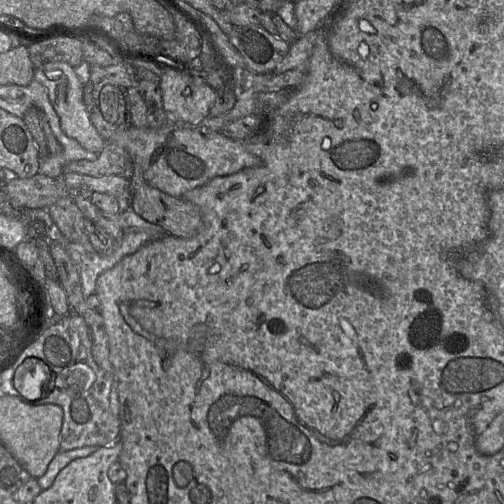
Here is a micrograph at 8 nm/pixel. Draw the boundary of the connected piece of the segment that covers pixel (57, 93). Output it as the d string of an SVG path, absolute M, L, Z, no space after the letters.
M49 62L35 69L34 79L44 85L48 98L60 119L64 133L75 139L86 150L99 154L105 147L106 141L100 136L92 124L83 101L84 85L77 77L75 70L66 62Z

